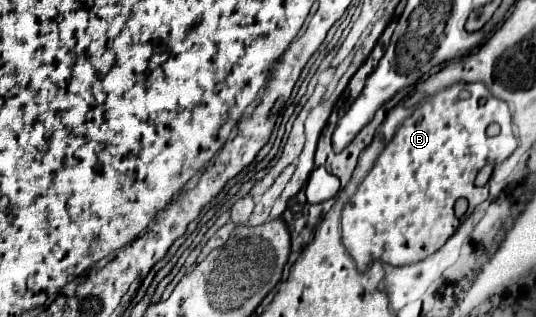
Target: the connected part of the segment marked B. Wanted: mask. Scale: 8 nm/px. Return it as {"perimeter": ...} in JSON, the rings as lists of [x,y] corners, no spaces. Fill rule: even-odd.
{"perimeter":[[[482,82],[454,84],[436,96],[430,96],[412,112],[410,118],[404,120],[384,152],[378,156],[368,176],[358,186],[356,194],[342,210],[342,242],[354,258],[358,270],[364,272],[374,260],[392,266],[406,266],[434,254],[462,222],[454,216],[454,202],[464,196],[470,204],[470,210],[484,202],[488,198],[488,190],[476,188],[476,174],[488,162],[504,162],[514,150],[516,136],[512,134],[510,110],[506,102],[494,98]],[[492,122],[498,122],[502,132],[494,138],[488,138],[486,126]]]}

